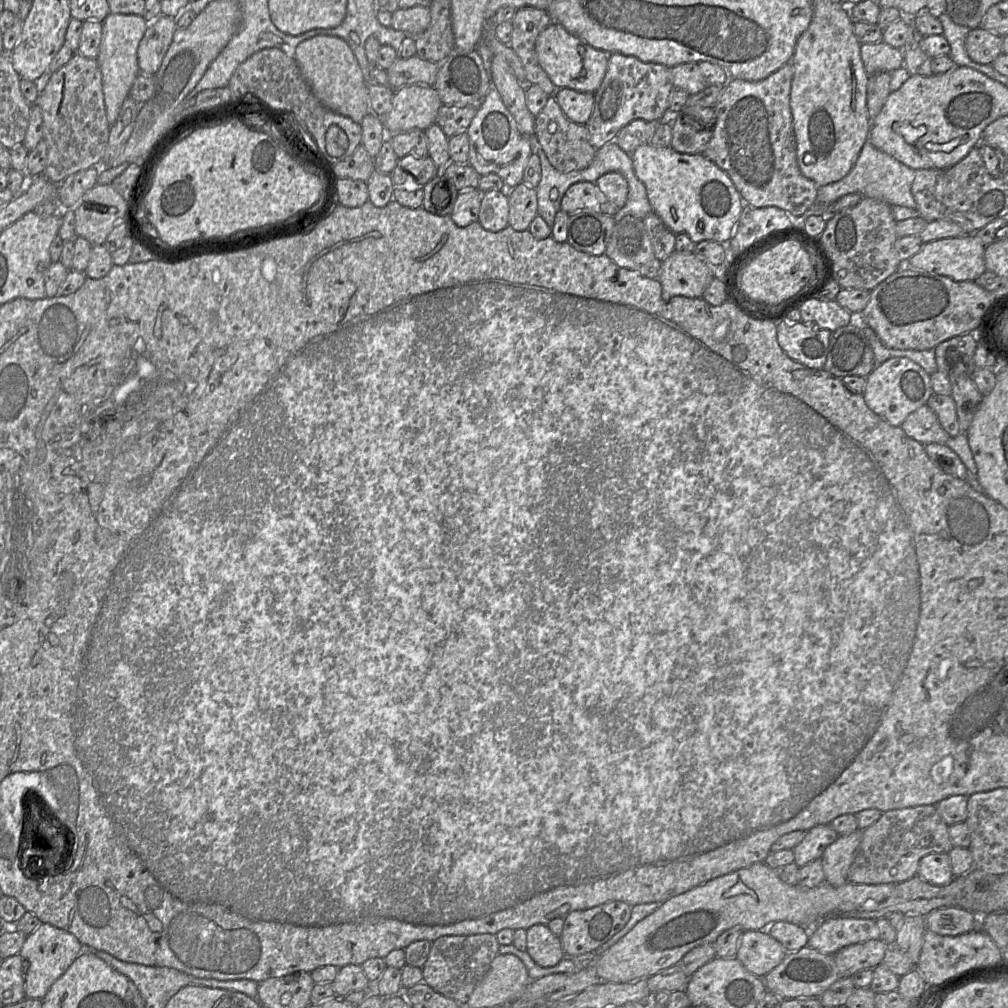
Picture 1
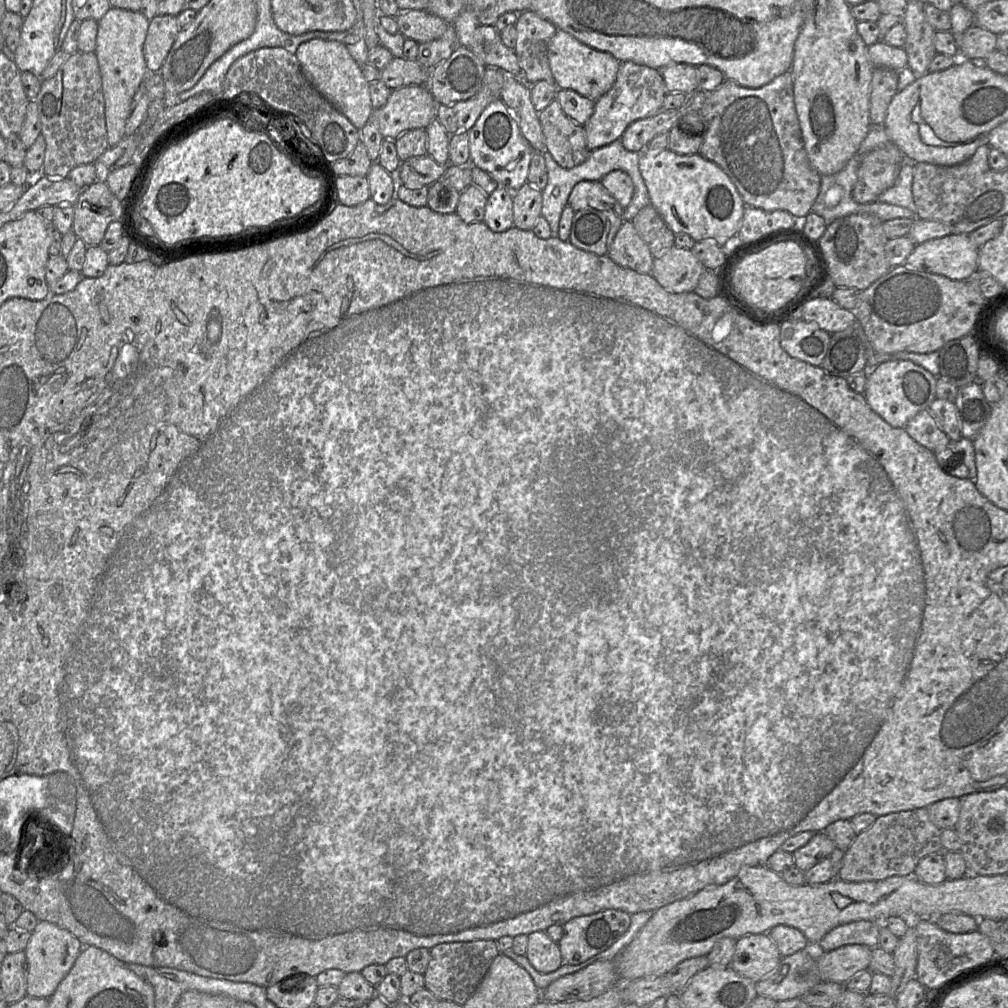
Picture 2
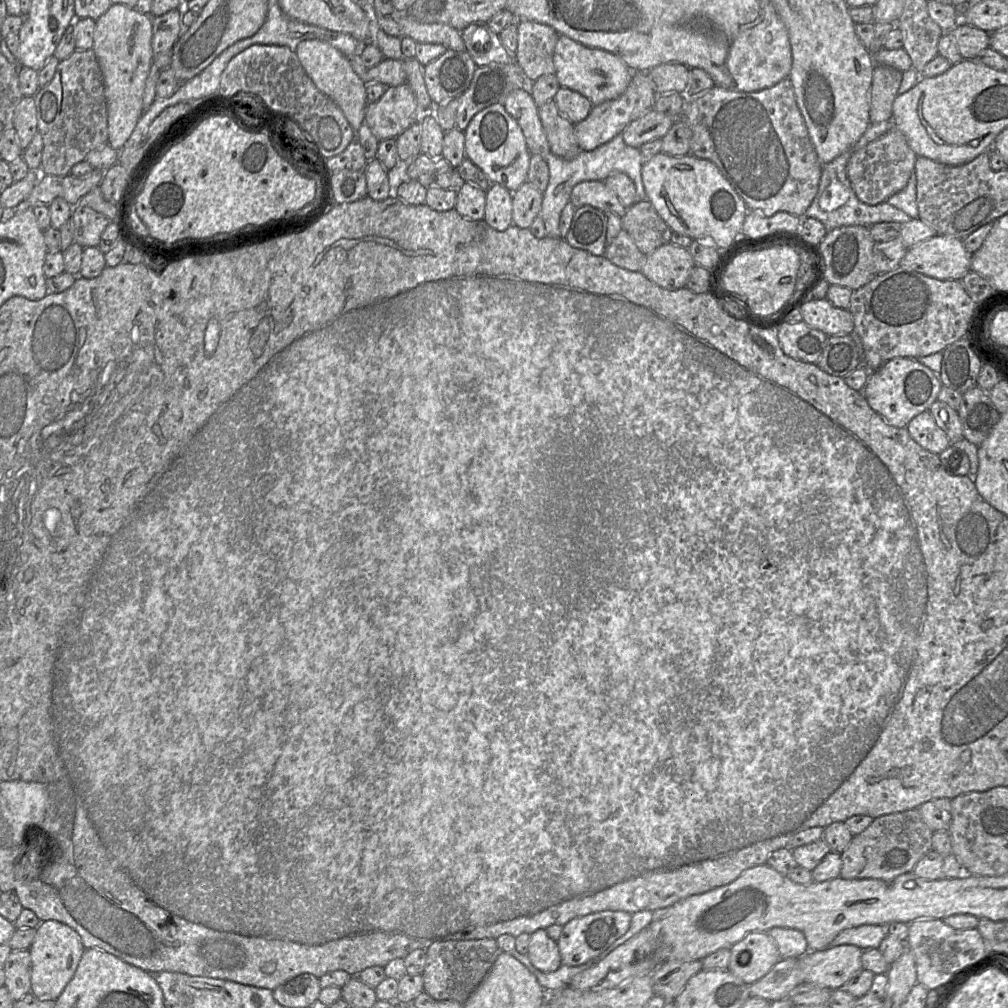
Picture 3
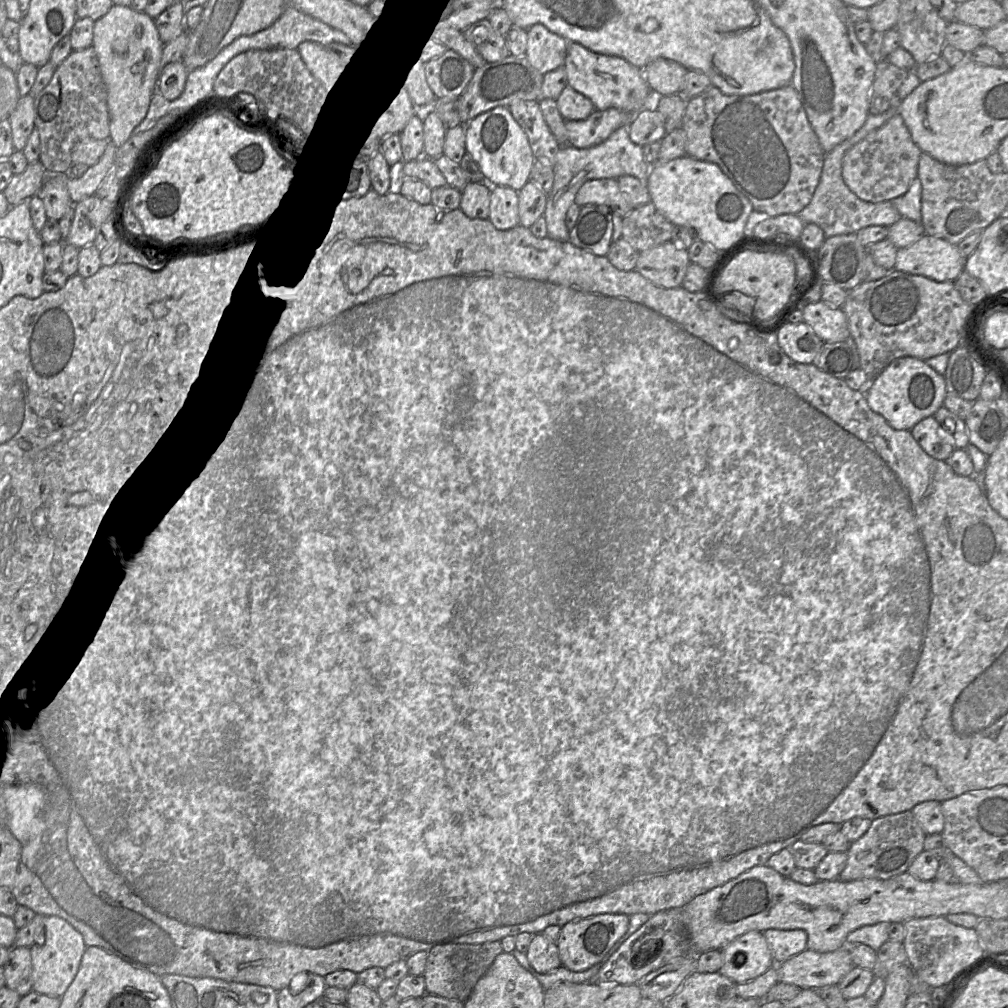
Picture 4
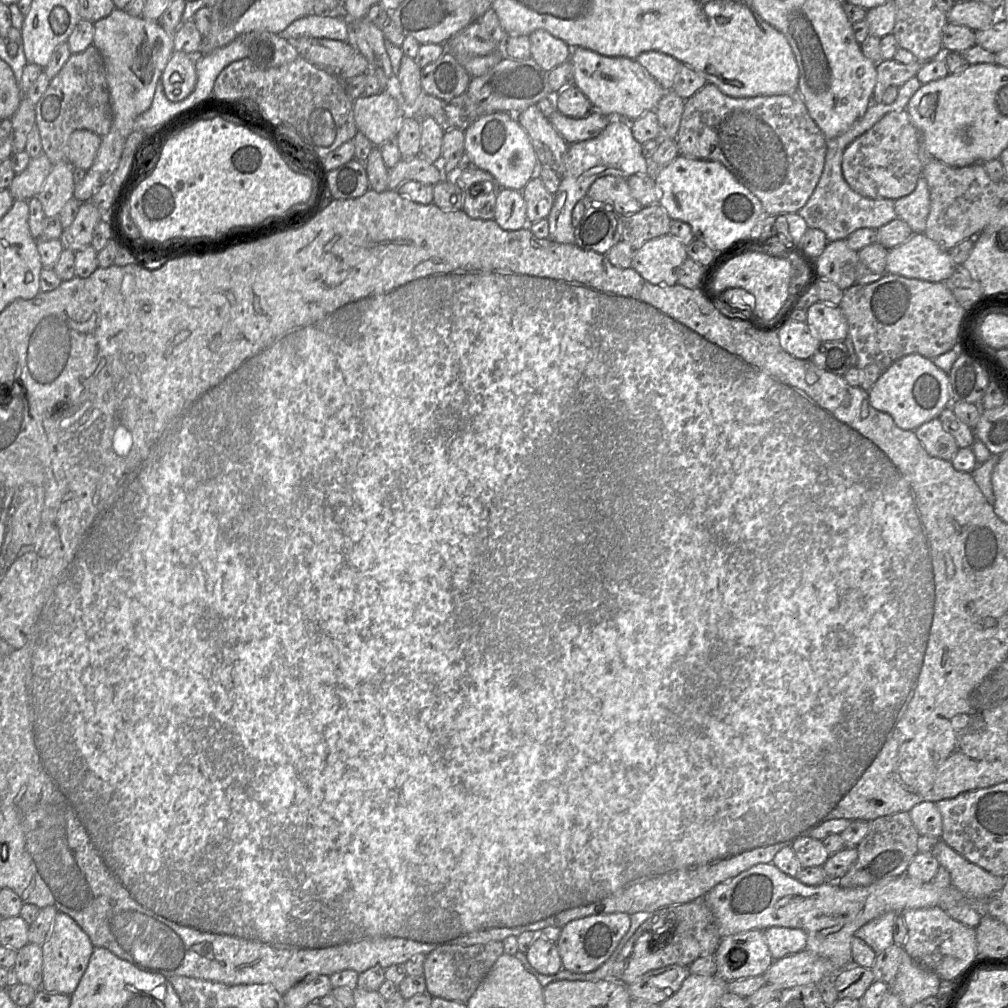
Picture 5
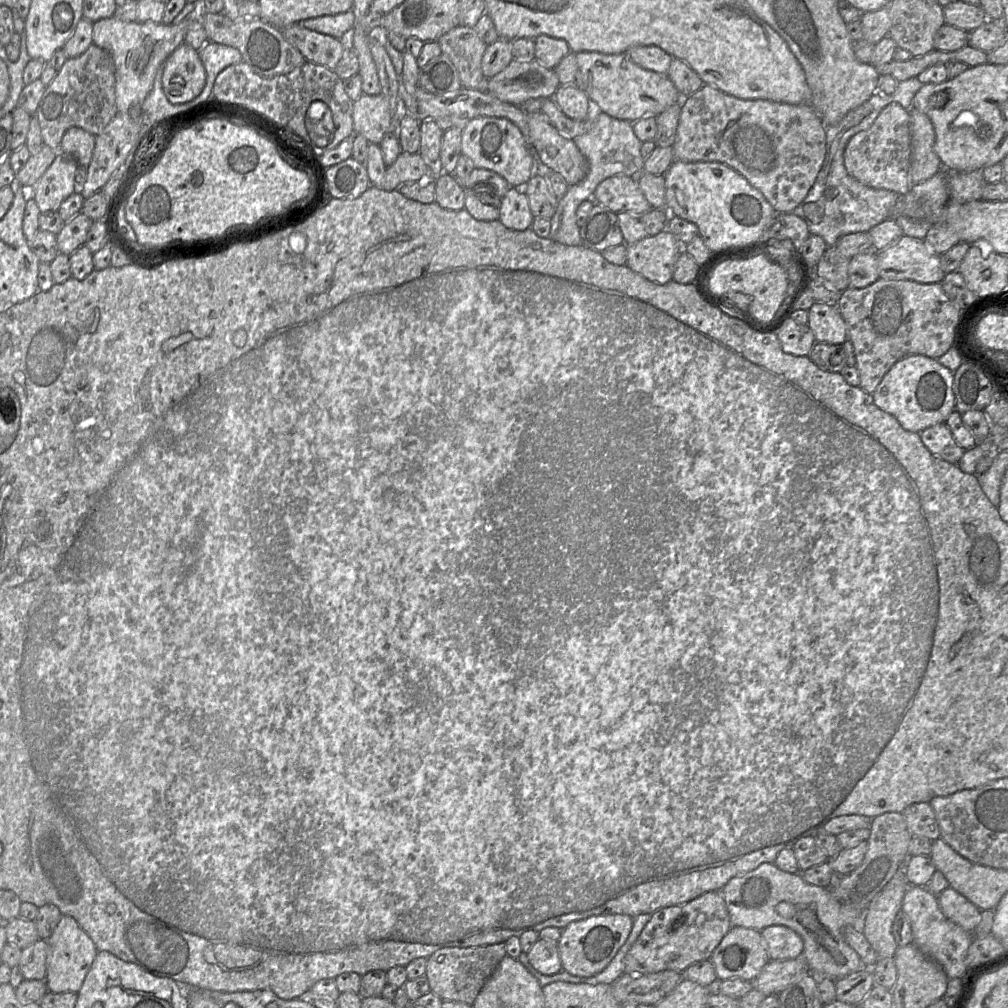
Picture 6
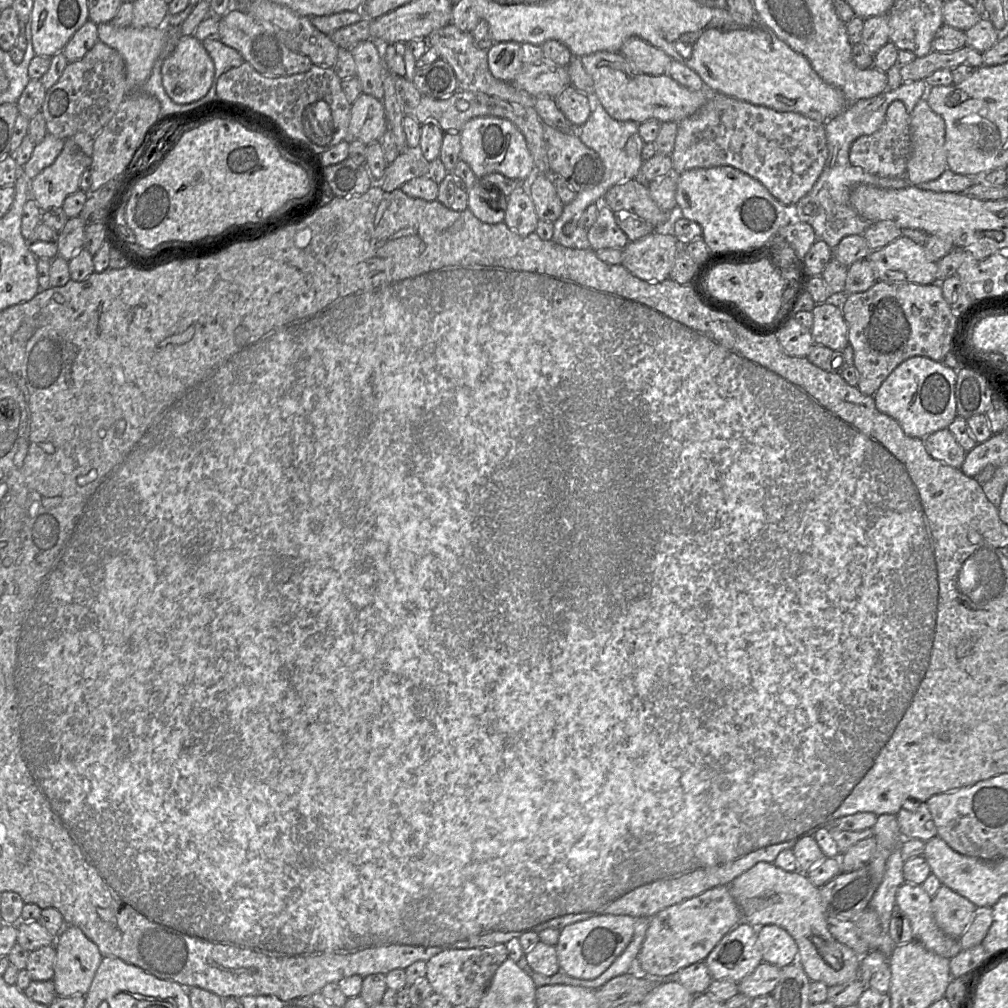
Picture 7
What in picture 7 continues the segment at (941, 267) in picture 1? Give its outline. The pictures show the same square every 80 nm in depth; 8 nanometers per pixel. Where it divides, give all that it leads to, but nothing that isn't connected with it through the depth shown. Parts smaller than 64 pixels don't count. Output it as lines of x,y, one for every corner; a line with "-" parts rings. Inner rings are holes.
903,235
883,248
870,251
866,259
877,281
919,285
936,282
937,263
927,259
922,245

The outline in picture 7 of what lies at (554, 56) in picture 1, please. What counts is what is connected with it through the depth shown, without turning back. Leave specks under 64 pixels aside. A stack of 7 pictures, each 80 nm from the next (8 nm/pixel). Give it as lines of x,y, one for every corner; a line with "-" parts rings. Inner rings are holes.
598,51
582,56
581,63
592,77
594,94
605,111
618,121
642,123
651,119
679,123
694,115
708,100
708,89
690,90
678,84
668,74
649,75
632,67
620,52

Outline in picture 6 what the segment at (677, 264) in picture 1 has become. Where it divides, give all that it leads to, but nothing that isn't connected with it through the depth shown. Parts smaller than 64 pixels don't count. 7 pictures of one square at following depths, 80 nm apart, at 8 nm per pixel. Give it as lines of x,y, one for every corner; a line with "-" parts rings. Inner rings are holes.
668,230
627,245
627,265
643,277
658,284
672,280
675,263
683,244

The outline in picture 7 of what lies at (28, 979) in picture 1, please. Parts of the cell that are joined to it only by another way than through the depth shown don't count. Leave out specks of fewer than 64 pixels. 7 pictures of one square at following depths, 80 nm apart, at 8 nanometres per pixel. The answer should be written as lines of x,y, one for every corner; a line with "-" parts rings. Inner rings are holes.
65,925
54,942
56,958
52,981
57,996
85,995
102,955
80,928

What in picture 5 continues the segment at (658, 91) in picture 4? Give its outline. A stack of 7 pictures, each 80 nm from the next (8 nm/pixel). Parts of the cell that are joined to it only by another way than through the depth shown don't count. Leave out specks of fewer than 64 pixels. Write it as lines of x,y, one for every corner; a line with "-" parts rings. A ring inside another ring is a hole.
658,51
643,52
635,60
664,90
673,91
675,76
681,67
681,62

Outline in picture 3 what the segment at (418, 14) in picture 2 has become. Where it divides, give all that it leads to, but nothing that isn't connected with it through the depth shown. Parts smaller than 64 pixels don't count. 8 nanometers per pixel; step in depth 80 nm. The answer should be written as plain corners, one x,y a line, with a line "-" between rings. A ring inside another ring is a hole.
398,14
398,23
402,36
408,36
416,43
441,44
454,51
466,50
461,32
449,25
420,23
408,14

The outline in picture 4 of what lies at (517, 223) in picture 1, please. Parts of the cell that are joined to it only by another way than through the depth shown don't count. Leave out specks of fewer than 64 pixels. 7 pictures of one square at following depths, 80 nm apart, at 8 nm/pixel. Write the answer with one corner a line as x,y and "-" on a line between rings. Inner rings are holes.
531,180
518,191
519,225
529,228
543,216
547,195

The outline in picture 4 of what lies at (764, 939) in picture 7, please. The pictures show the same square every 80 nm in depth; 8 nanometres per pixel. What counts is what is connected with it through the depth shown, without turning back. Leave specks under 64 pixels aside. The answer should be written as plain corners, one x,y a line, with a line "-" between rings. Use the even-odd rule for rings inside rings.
767,929
763,931
774,961
781,963
807,949
807,933
803,929

